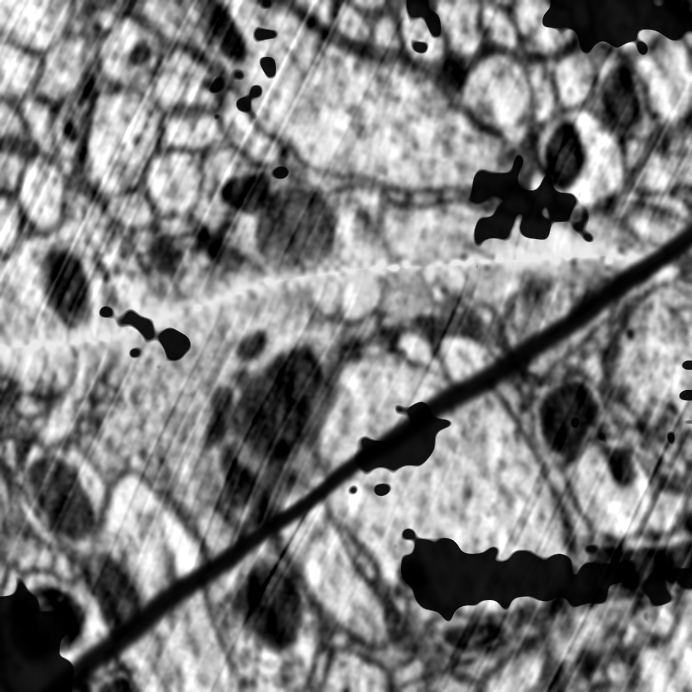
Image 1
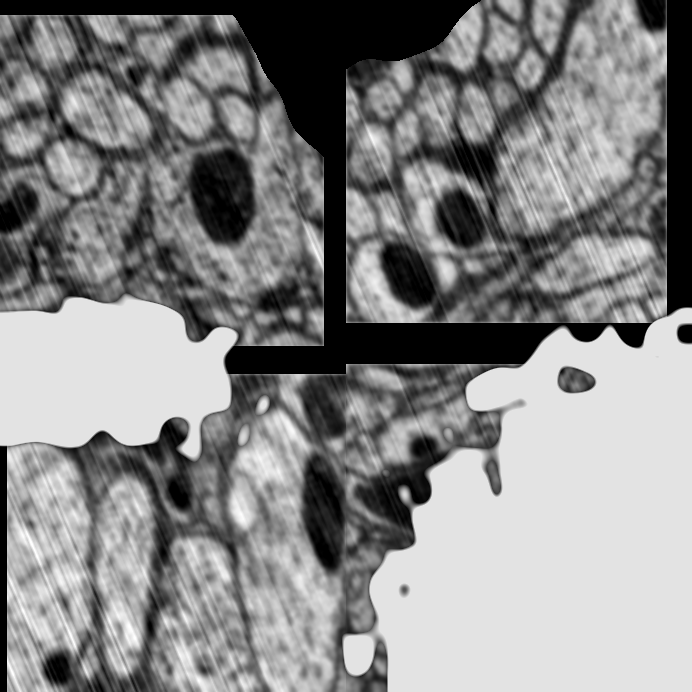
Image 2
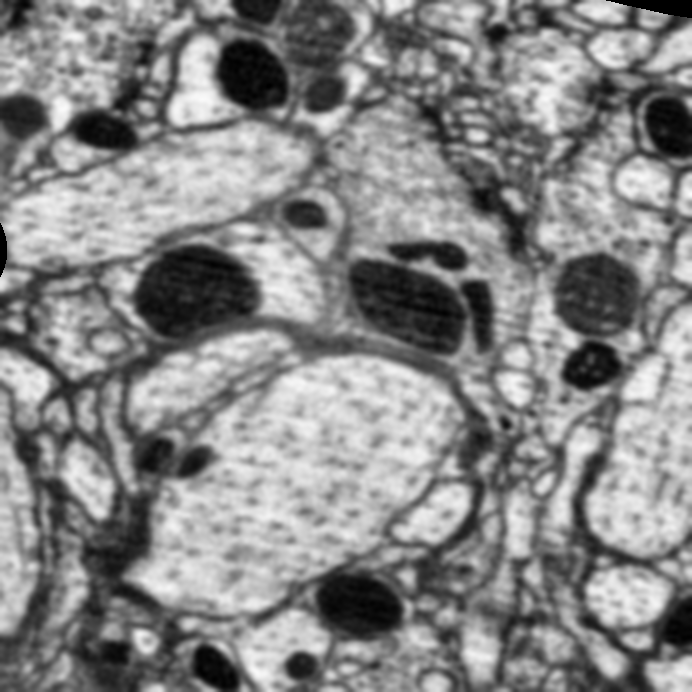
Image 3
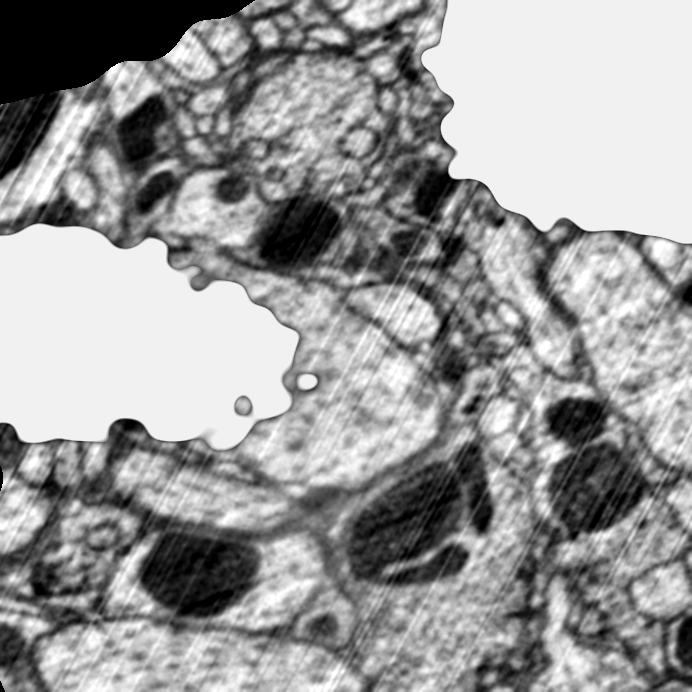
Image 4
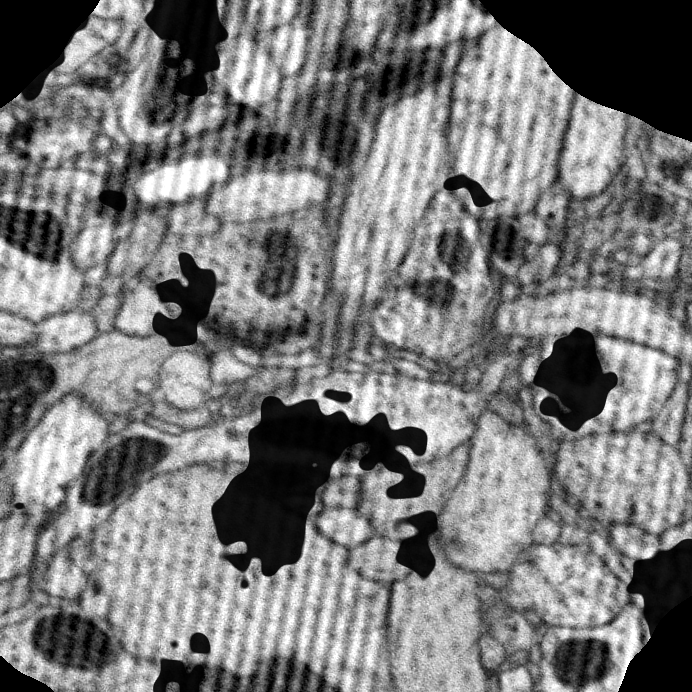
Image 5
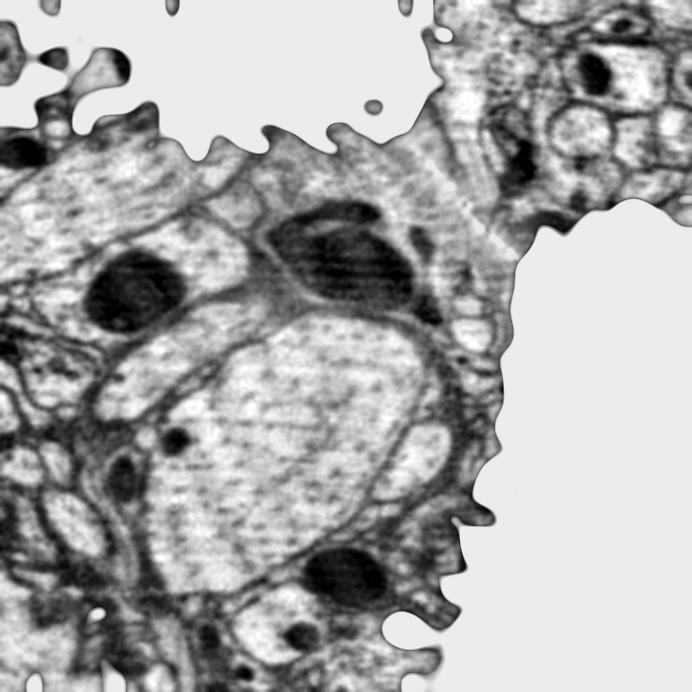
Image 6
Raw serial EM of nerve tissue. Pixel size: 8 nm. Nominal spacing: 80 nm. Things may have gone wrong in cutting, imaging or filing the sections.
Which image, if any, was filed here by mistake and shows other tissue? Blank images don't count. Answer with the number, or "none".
5

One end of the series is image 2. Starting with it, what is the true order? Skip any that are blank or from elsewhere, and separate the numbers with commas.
2, 1, 6, 4, 3

